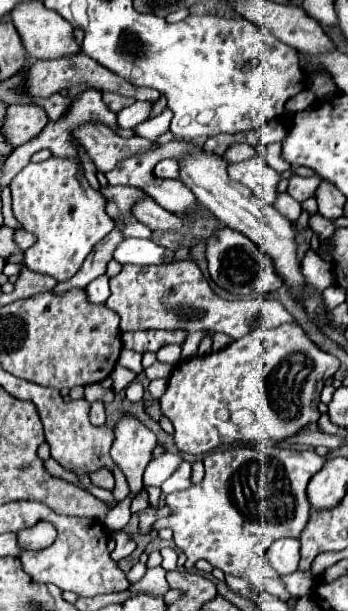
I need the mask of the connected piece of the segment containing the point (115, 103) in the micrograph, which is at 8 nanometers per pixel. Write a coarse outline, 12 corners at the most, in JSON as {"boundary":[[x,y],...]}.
{"boundary":[[102,93],[110,111],[122,111],[132,105],[134,99],[118,93]]}

